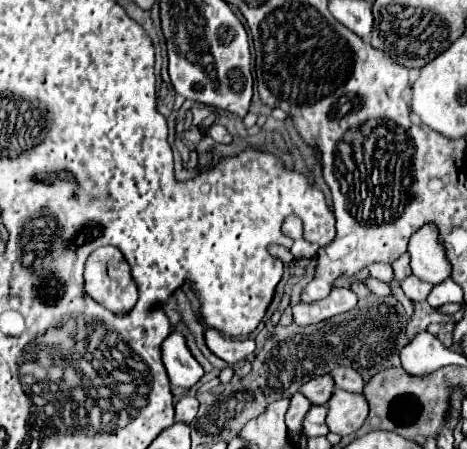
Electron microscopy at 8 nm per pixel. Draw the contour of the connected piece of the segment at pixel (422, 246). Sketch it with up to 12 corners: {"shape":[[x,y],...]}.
{"shape":[[426,223],[408,243],[412,273],[432,285],[450,277],[450,263]]}

